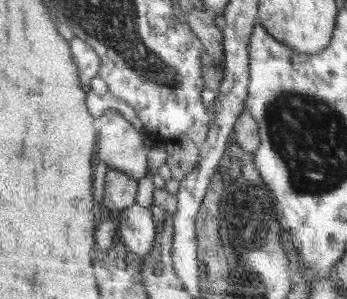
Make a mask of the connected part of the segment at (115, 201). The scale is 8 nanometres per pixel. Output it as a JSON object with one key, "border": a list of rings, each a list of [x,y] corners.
{"border":[[[110,168],[105,177],[102,205],[112,217],[119,218],[119,213],[125,208],[135,205],[135,195],[138,191],[137,178],[129,176],[123,170]]]}

